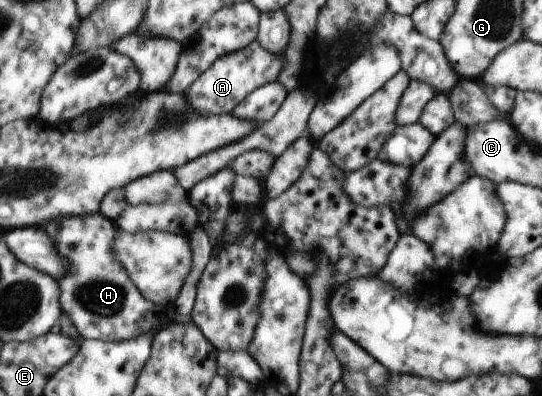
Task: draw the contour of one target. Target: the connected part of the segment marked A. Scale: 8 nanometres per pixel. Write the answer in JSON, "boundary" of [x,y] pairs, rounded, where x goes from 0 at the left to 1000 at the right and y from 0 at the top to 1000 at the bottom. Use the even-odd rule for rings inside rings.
{"boundary":[[[474,101],[437,131],[402,146],[371,192],[349,232],[339,232],[349,268],[367,288],[419,288],[461,235],[480,217],[515,202],[526,162],[526,126],[518,136],[500,136]]]}

